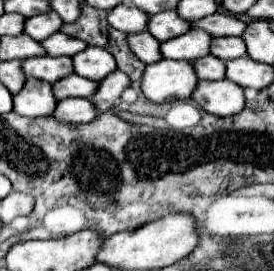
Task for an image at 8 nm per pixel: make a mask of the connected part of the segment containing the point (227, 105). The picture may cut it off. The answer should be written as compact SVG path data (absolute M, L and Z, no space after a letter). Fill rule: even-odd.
M231 80L217 82L199 82L195 94L191 96L205 112L215 116L231 116L245 108L243 88Z

